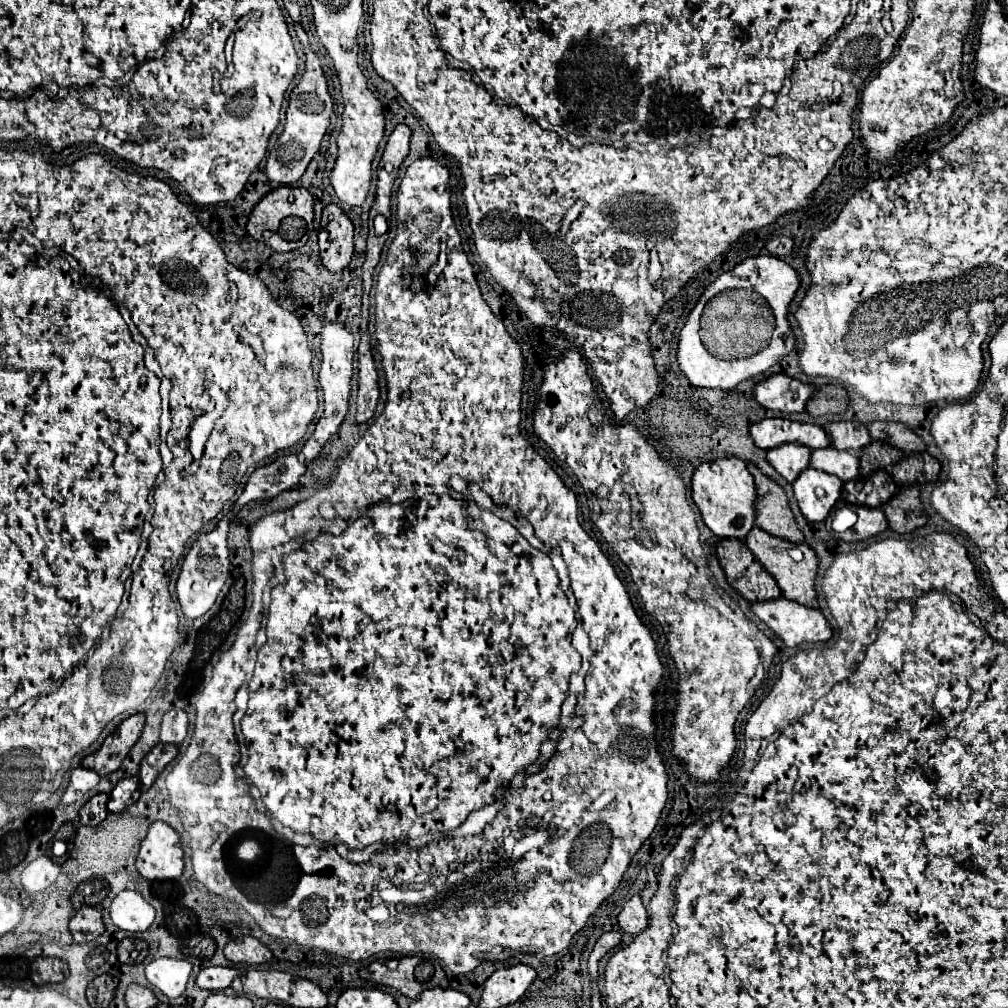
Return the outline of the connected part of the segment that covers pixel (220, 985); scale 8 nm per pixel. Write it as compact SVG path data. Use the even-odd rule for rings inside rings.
M212 966L212 968L204 968L200 970L196 984L204 990L224 990L232 984L232 980L236 976L240 976L242 970L238 968L230 968L230 966Z

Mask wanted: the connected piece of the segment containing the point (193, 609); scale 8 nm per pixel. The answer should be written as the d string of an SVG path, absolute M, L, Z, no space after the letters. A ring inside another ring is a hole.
M222 518L212 532L202 534L194 542L194 546L190 548L190 552L184 558L176 590L178 590L178 602L182 606L182 612L188 618L200 618L202 614L206 614L212 608L214 600L218 598L218 594L224 586L224 580L228 576L228 568L230 568L230 550L228 550L228 542L226 542L228 524L230 524L230 520Z

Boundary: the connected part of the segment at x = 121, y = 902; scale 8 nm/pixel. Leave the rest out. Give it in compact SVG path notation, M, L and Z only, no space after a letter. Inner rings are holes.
M124 890L110 904L112 922L126 932L142 932L154 922L154 908L140 896L140 892Z

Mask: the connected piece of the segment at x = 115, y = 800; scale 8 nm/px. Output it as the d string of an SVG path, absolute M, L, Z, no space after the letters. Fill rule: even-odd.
M126 776L112 790L108 810L110 812L122 812L126 806L134 804L138 798L140 798L140 778L138 776Z

